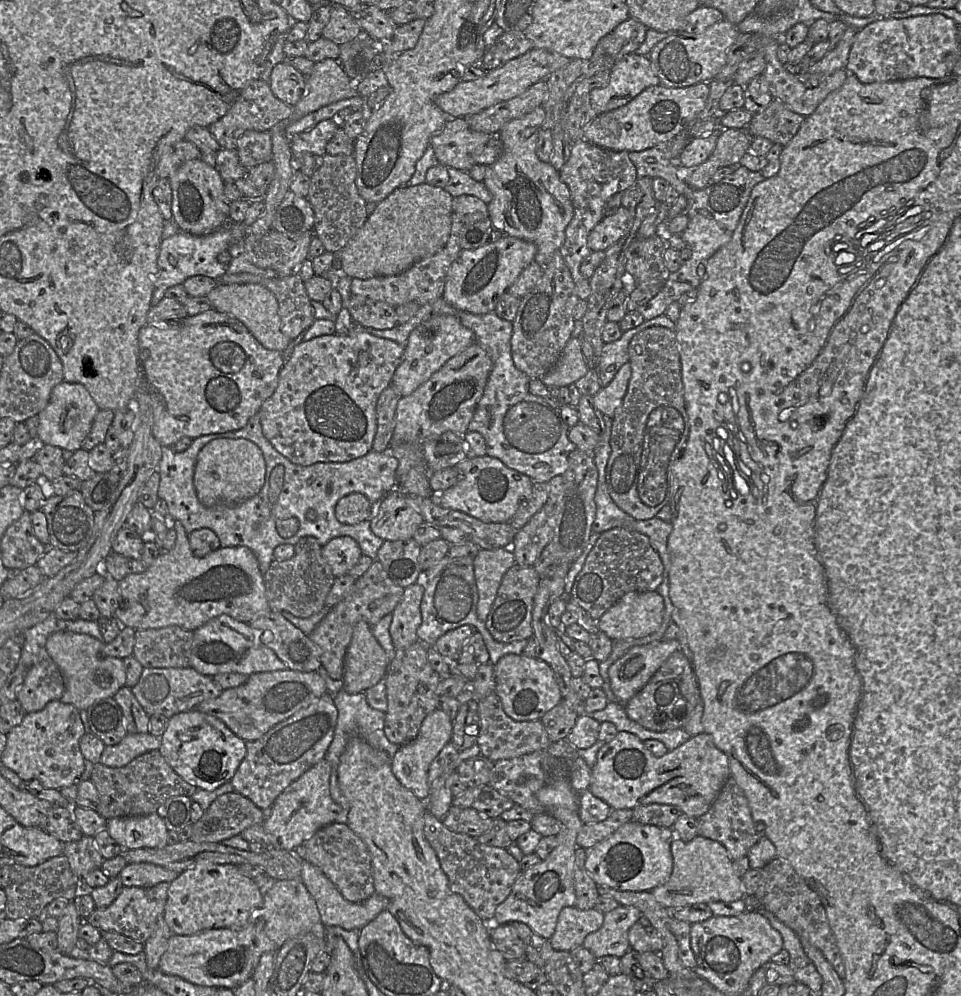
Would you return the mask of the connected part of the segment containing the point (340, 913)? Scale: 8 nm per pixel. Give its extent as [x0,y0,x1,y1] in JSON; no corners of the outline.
[301,861,390,930]

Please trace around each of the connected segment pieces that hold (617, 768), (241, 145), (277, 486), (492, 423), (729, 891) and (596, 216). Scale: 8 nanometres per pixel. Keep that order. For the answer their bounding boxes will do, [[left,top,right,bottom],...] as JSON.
[[589,732,731,819],[236,131,272,169],[157,412,399,574],[353,297,577,482],[652,835,745,911],[559,139,636,300]]

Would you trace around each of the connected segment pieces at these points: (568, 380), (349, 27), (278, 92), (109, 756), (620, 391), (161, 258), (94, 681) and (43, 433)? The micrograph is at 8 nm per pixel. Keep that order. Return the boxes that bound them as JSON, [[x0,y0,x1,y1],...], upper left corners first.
[[539,337,588,387],[322,5,363,46],[269,62,306,106],[100,733,161,767],[593,362,631,417],[151,221,249,307],[46,631,126,711],[37,381,99,452]]

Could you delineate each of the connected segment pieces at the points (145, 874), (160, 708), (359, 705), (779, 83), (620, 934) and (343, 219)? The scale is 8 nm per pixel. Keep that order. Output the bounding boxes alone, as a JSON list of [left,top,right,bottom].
[[120,863,180,887],[131,666,224,718],[317,666,399,824],[761,37,847,117],[582,905,641,961],[307,154,367,253]]

